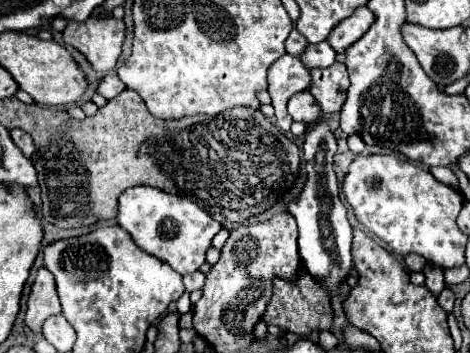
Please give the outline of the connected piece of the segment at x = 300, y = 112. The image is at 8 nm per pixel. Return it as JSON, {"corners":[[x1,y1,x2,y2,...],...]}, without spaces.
{"corners":[[303,91,303,93,295,93,289,99,289,115,293,117,293,121,313,123,321,115,321,109,319,109,317,101,311,97,311,93]]}

